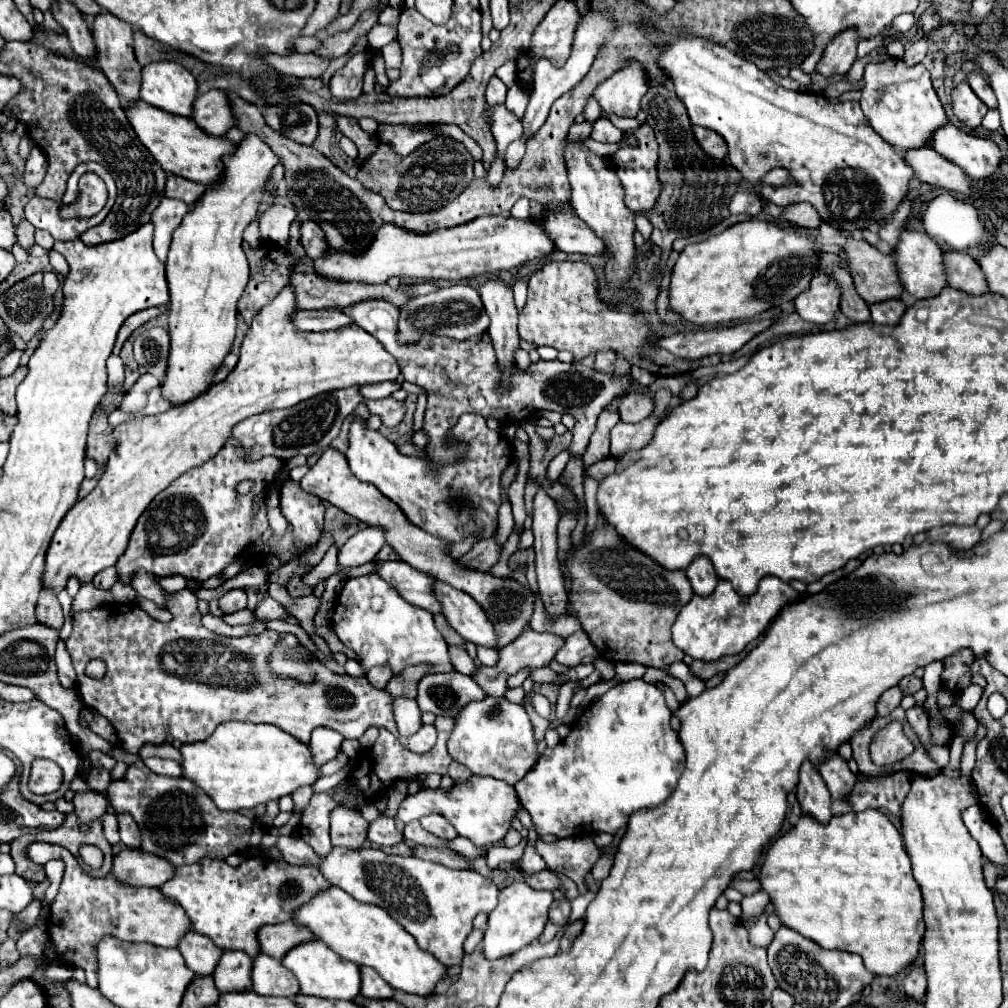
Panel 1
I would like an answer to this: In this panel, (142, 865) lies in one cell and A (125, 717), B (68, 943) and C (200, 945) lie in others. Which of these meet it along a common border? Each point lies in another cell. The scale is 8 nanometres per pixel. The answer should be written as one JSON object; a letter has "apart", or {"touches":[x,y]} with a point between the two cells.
{"A":"apart","B":{"touches":[132,886]},"C":"apart"}

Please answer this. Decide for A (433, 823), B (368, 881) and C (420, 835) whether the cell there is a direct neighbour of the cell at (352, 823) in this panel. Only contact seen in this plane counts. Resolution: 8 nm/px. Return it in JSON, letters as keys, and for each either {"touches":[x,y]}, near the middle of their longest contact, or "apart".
{"A":"apart","B":{"touches":[349,849]},"C":"apart"}

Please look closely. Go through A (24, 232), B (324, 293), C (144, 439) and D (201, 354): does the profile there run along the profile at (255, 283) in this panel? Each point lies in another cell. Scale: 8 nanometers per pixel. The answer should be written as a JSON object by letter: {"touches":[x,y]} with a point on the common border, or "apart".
{"A":"apart","B":{"touches":[292,270]},"C":{"touches":[268,303]},"D":{"touches":[248,278]}}

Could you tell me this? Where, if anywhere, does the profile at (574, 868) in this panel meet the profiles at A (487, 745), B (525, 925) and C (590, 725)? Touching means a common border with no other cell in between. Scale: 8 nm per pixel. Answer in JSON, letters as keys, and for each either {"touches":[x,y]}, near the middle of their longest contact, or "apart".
{"A":"apart","B":"apart","C":{"touches":[574,835]}}

